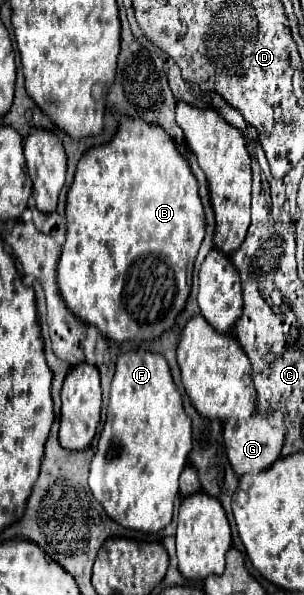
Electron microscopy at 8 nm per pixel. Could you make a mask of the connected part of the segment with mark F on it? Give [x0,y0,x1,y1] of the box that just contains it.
[89,351,191,533]

